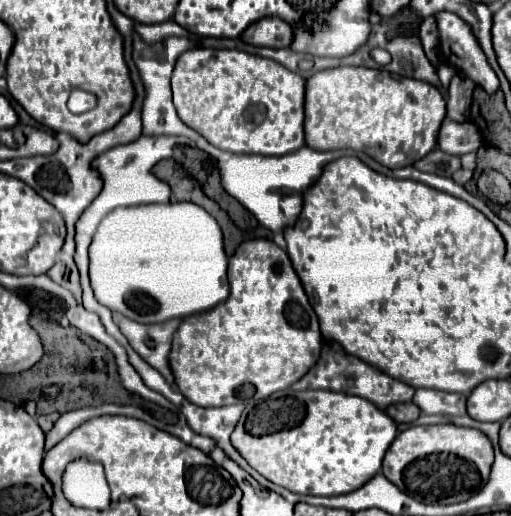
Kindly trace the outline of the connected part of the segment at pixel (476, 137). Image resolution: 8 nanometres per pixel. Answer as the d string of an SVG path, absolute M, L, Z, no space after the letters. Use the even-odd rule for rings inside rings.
M444 118L442 128L438 132L438 148L446 154L468 154L476 152L482 146L482 134L472 122L458 124L450 118Z

